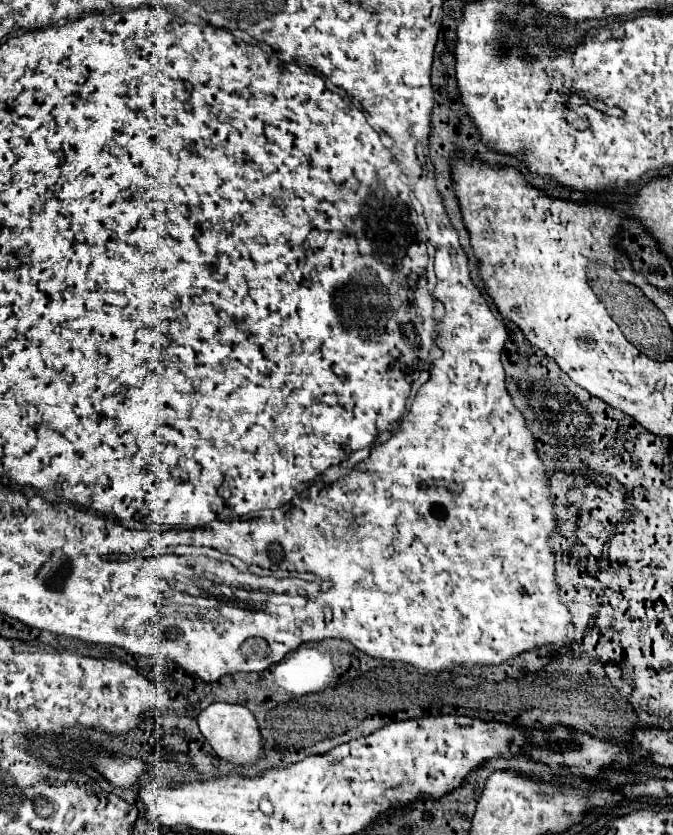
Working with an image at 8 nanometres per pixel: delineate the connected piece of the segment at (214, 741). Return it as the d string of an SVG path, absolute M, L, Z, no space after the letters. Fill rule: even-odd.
M213 704L209 710L203 710L199 714L199 728L203 736L213 746L215 754L219 758L225 758L233 764L253 764L263 748L261 748L261 734L255 722L255 716L241 704Z

